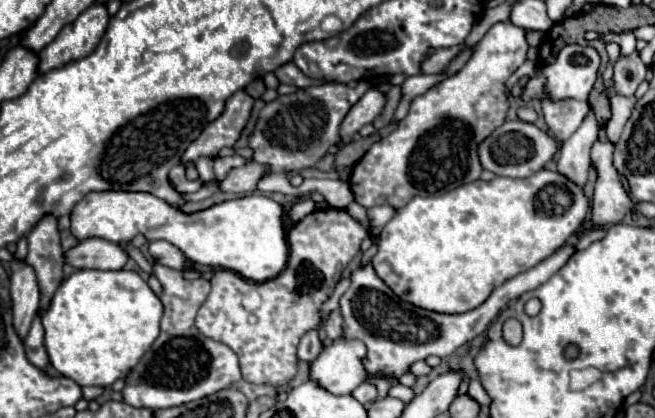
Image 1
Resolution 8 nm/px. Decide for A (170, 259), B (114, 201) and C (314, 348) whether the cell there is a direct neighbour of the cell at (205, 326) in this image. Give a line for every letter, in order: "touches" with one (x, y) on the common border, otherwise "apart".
A: apart
B: touches (268, 279)
C: touches (301, 338)

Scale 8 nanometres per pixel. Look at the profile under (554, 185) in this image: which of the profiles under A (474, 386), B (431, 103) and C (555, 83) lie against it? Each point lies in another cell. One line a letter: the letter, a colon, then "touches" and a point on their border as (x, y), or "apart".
A: apart
B: touches (438, 195)
C: apart

